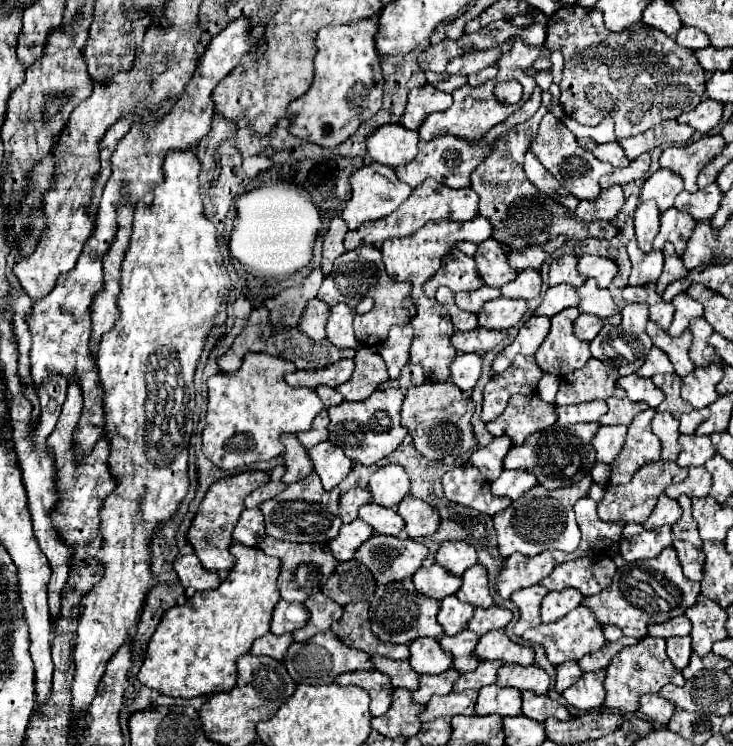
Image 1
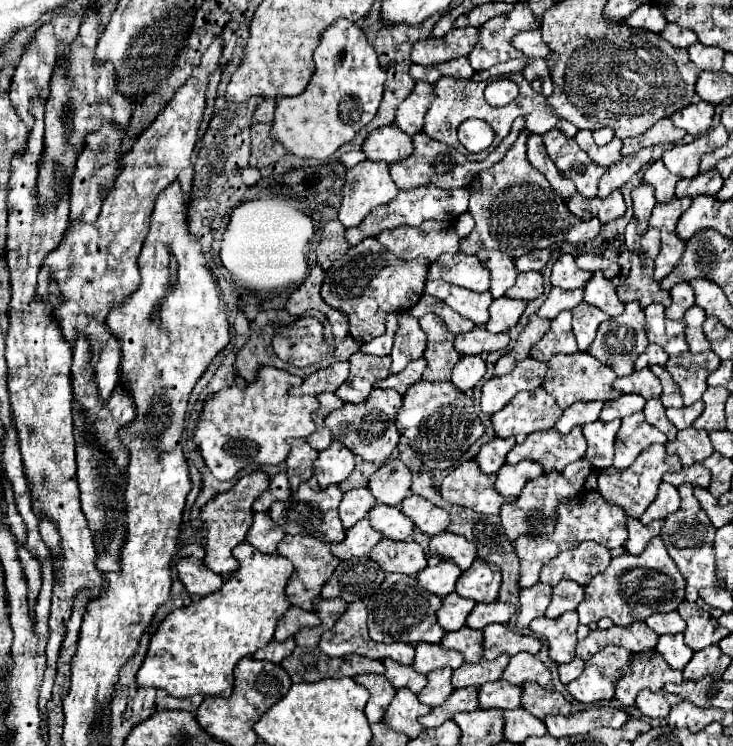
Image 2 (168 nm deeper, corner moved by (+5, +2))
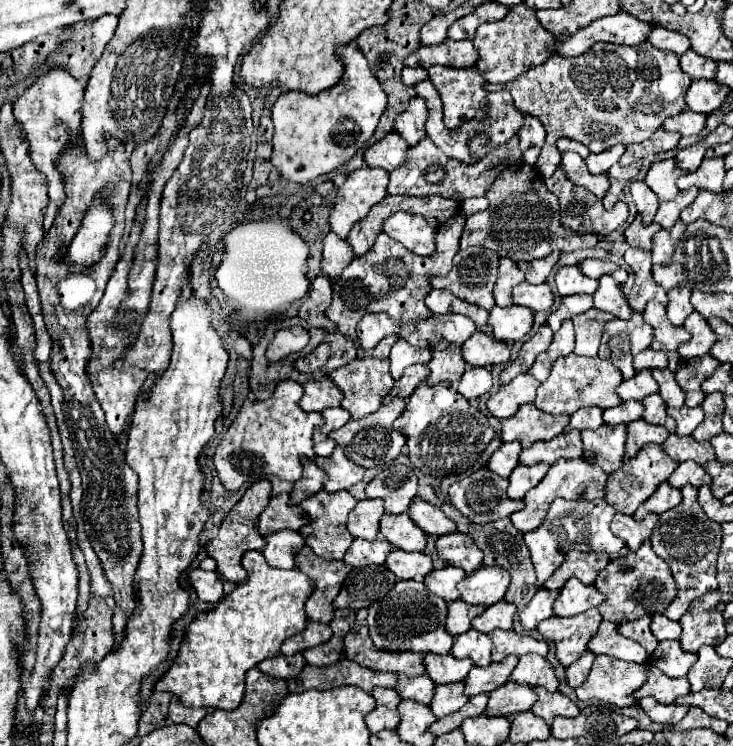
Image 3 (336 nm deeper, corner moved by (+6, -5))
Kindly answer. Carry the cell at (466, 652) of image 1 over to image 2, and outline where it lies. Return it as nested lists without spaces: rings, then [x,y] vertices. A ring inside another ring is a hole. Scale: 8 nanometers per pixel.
[[[465,625],[459,631],[447,633],[443,637],[441,645],[445,649],[455,649],[455,651],[463,653],[463,657],[465,657],[467,663],[479,663],[483,659],[481,641],[483,641],[483,633],[481,631],[475,631],[475,629],[471,629],[471,627]]]

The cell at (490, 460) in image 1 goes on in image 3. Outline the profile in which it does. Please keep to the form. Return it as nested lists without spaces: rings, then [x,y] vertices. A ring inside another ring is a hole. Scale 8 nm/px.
[[[508,442],[508,444],[502,444],[494,454],[492,458],[488,460],[488,468],[492,472],[496,472],[498,476],[502,478],[508,478],[512,468],[518,466],[518,454],[520,454],[520,444],[518,442]]]

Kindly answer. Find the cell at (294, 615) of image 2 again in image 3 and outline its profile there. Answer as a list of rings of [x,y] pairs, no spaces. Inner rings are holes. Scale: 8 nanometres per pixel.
[[[308,622],[306,628],[302,632],[298,632],[296,636],[290,636],[288,640],[282,642],[280,652],[290,656],[296,652],[304,652],[306,648],[318,646],[322,642],[326,642],[330,638],[330,626],[328,624],[320,624],[320,622]]]

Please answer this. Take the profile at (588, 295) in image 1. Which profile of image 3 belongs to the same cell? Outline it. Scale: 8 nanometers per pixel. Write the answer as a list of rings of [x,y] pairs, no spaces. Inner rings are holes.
[[[612,276],[600,278],[600,286],[594,292],[594,308],[610,312],[620,320],[628,320],[632,316],[632,310],[628,308],[628,302]]]

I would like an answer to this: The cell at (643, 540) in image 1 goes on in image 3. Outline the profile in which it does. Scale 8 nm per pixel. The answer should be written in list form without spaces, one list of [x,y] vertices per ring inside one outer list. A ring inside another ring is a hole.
[[[616,514],[610,528],[612,532],[622,538],[626,542],[626,546],[636,552],[644,540],[648,540],[652,536],[652,530],[658,522],[658,516],[652,514],[652,516],[646,516],[646,520],[642,522],[636,522],[632,516],[622,516],[622,514]]]

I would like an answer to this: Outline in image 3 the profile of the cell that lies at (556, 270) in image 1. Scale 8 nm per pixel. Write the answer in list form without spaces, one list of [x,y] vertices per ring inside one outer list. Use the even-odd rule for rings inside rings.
[[[562,266],[556,272],[556,288],[560,296],[570,294],[594,294],[598,288],[598,280],[586,278],[578,266]]]

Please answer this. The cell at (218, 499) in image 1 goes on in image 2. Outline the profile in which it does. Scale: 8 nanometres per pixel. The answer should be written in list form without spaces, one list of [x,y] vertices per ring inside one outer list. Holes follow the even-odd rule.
[[[253,471],[245,477],[239,479],[239,483],[225,491],[225,493],[219,493],[217,497],[213,497],[201,511],[201,519],[209,525],[209,535],[207,535],[207,545],[205,545],[205,565],[219,573],[219,575],[225,575],[225,573],[233,573],[239,569],[239,563],[237,559],[233,557],[233,549],[243,543],[251,523],[253,523],[253,501],[265,491],[269,489],[269,477],[263,473],[263,471]]]

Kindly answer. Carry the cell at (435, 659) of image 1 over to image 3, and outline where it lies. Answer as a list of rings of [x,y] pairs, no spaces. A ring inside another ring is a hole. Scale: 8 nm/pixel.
[[[426,654],[424,666],[426,666],[428,678],[432,678],[436,684],[448,684],[448,682],[464,680],[472,668],[472,660],[468,660],[468,658],[458,660],[452,654],[446,654],[446,656]]]

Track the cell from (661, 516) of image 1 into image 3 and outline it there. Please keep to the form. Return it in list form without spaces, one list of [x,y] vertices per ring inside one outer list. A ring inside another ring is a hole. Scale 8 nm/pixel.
[[[668,482],[660,484],[660,488],[654,492],[654,496],[650,496],[634,514],[636,520],[644,520],[648,514],[662,514],[670,508],[676,508],[680,504],[682,496],[680,490],[668,486]]]

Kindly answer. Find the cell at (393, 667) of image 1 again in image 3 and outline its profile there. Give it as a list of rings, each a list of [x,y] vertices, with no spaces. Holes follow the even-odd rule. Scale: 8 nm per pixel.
[[[422,674],[422,676],[398,676],[398,682],[394,686],[394,690],[402,696],[402,698],[410,698],[416,700],[420,704],[430,704],[432,696],[434,696],[434,682]]]

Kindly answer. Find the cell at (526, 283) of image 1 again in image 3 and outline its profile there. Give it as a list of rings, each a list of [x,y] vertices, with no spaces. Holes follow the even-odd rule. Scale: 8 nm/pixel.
[[[522,282],[522,284],[514,286],[512,302],[538,312],[538,310],[548,310],[552,306],[552,302],[554,302],[554,296],[552,296],[548,284],[534,286],[534,284]]]

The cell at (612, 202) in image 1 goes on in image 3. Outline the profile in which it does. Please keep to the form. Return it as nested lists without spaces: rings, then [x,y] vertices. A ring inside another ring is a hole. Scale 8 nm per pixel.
[[[558,168],[550,178],[546,178],[544,184],[550,192],[554,192],[560,198],[560,216],[562,216],[562,224],[566,228],[572,228],[576,232],[594,232],[594,234],[606,236],[606,234],[614,232],[620,224],[624,224],[628,220],[628,206],[624,202],[618,202],[612,210],[604,210],[602,202],[596,196],[592,196],[588,190],[572,184],[564,176],[562,168]]]

